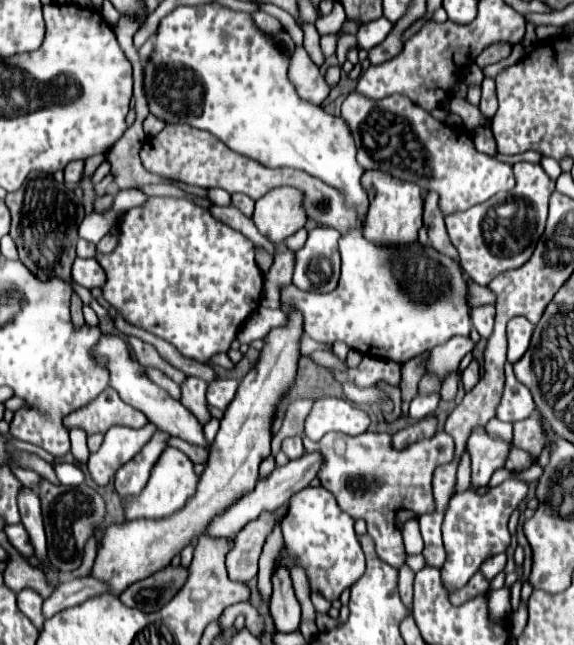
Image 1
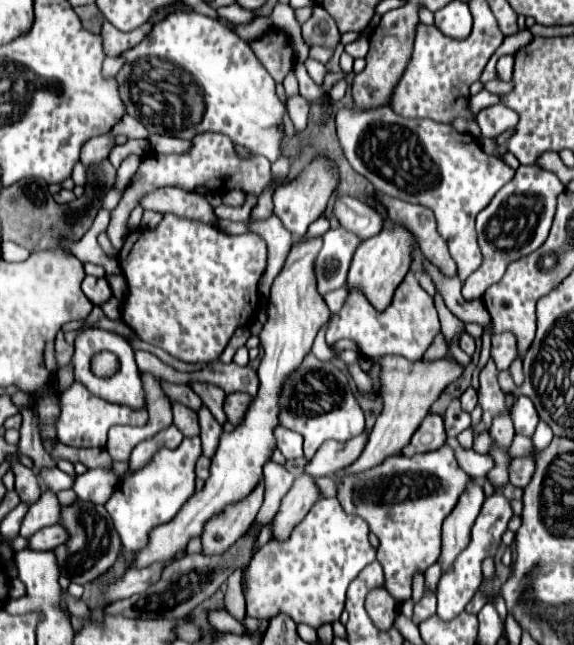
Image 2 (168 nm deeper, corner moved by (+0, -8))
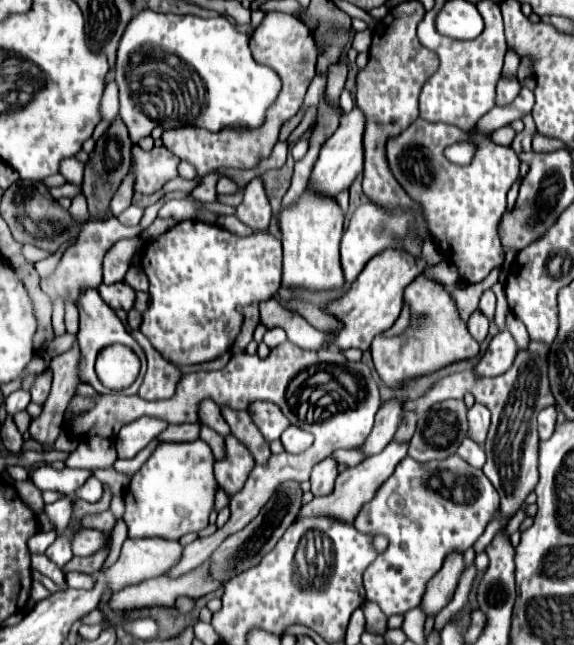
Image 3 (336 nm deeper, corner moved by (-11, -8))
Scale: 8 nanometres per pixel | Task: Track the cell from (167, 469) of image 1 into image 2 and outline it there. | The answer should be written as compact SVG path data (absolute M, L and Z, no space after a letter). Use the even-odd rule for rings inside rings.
M183 439L177 449L161 449L141 469L133 471L115 487L113 495L105 503L107 513L121 537L125 551L137 551L147 545L149 531L157 525L169 523L183 503L195 493L195 463L201 455L201 439Z

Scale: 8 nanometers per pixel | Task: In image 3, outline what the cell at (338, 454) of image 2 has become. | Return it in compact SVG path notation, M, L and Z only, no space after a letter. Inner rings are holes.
M398 401L384 403L380 407L380 411L376 413L376 423L374 423L372 433L368 435L364 445L358 447L358 451L366 457L380 453L394 437L398 423L400 423L400 415L402 415L402 403L398 403Z

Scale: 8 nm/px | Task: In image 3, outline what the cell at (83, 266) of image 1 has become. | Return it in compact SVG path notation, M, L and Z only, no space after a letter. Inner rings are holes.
M124 281L114 283L114 285L102 283L98 287L98 293L104 299L104 303L108 303L108 307L112 307L112 309L124 309L124 311L132 309L134 295L136 295L134 289L130 285L126 285Z

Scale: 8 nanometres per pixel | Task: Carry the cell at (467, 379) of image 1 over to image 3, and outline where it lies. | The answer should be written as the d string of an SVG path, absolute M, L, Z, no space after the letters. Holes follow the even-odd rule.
M474 403L468 409L468 425L470 425L470 439L474 439L476 443L484 443L486 433L488 433L488 425L490 425L490 411L488 407L484 407L482 403Z

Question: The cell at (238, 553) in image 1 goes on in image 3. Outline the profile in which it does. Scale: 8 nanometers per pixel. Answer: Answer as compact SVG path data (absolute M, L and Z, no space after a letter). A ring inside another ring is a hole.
M326 457L324 461L320 461L310 475L310 483L312 483L312 493L314 497L322 497L332 493L334 481L336 481L338 469L336 469L336 461L332 457Z

